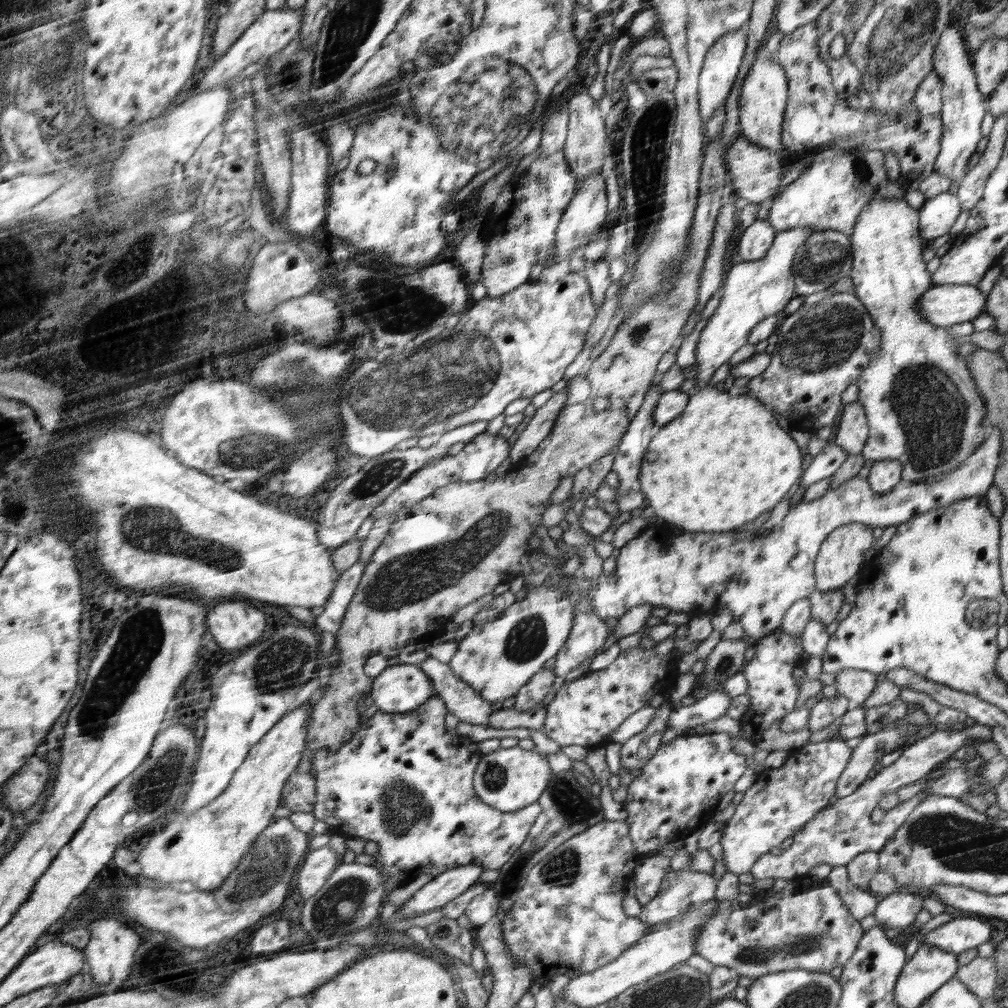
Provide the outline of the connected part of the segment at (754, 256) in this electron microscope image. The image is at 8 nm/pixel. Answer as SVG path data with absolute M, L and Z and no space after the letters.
M766 219L756 220L748 226L739 234L737 240L737 256L740 256L740 262L752 262L763 258L769 251L768 248L771 248L777 234Z

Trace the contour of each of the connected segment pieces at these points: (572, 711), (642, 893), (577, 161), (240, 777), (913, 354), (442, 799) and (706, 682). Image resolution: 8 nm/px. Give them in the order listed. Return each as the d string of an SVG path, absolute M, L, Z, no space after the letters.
M639 645L621 650L608 668L565 681L547 706L541 731L561 747L573 744L587 748L606 747L612 742L610 735L628 716L647 706L655 694L670 694L672 686L676 684L676 680L666 680L672 660L677 658L658 658L654 648L652 651L643 650Z
M670 858L640 859L632 879L636 884L635 897L641 906L648 904L658 894L659 885L668 871L670 871Z
M588 93L573 95L566 108L570 113L570 134L566 140L566 159L571 165L572 174L576 175L578 183L584 183L586 177L596 175L604 169L604 144L606 144L608 132L605 128L605 117L601 113L597 101Z
M310 703L288 712L259 743L251 748L228 790L210 806L194 815L176 815L162 834L152 838L150 846L140 848L137 866L148 878L170 882L177 886L189 879L198 890L215 891L240 866L254 840L274 816L289 776L296 771L307 748L307 723L313 714Z
M876 196L862 210L849 236L851 240L851 278L855 296L867 307L881 332L881 348L876 358L859 375L857 400L867 413L870 438L861 455L865 459L900 460L905 481L924 483L939 479L956 470L960 463L978 448L994 429L987 422L987 403L978 391L965 357L956 355L956 345L949 327L924 321L917 304L920 296L933 284L922 260L922 240L918 236L918 212L906 204L906 199L882 199Z
M438 695L428 699L426 703L415 708L414 711L388 713L374 709L371 716L360 725L360 730L355 732L354 738L343 744L337 751L330 751L327 748L323 748L313 758L313 767L316 769L318 776L314 816L316 819L328 823L328 826L331 826L333 829L333 834L345 835L347 838L355 837L363 838L367 841L373 840L378 844L380 851L372 856L376 856L380 860L380 863L373 867L376 867L383 876L384 886L387 892L410 884L413 878L419 875L430 873L435 877L442 875L443 872L450 871L452 868L464 866L465 864L479 864L483 870L499 869L515 854L527 839L527 835L530 834L535 820L542 814L542 806L536 802L519 811L502 812L500 809L484 804L476 796L473 787L473 774L476 768L478 768L478 762L484 758L484 755L484 744L480 744L480 740L471 740L468 736L461 736L460 732L448 727L447 703Z
M741 638L721 639L706 658L706 667L704 667L704 673L700 674L695 694L700 695L727 687L731 676L741 673L745 667L744 655L748 648L748 644Z

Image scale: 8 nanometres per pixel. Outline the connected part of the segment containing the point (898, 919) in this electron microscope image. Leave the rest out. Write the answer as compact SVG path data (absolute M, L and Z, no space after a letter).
M894 892L883 897L873 913L886 929L904 929L915 924L916 914L923 908L924 894Z

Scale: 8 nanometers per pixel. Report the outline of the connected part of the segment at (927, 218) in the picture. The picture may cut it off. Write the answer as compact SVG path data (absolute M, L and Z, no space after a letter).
M949 191L925 201L920 208L920 224L924 240L932 242L932 238L944 236L960 214L962 202Z

